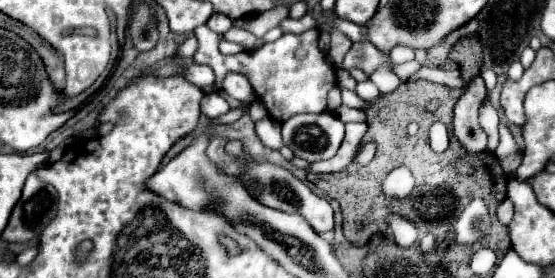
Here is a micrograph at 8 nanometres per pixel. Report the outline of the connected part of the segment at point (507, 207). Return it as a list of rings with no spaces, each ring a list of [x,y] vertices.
[[[504,199],[497,208],[497,218],[499,222],[508,225],[514,215],[512,203],[508,199]]]

